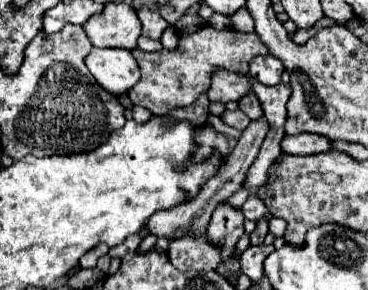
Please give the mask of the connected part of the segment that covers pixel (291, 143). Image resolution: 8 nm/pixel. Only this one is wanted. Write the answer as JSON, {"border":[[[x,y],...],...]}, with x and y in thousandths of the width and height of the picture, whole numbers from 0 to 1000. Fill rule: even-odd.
{"border":[[[804,462],[804,469],[772,469],[761,490],[761,517],[772,531],[870,531],[897,517],[897,483],[875,476],[864,462]]]}

